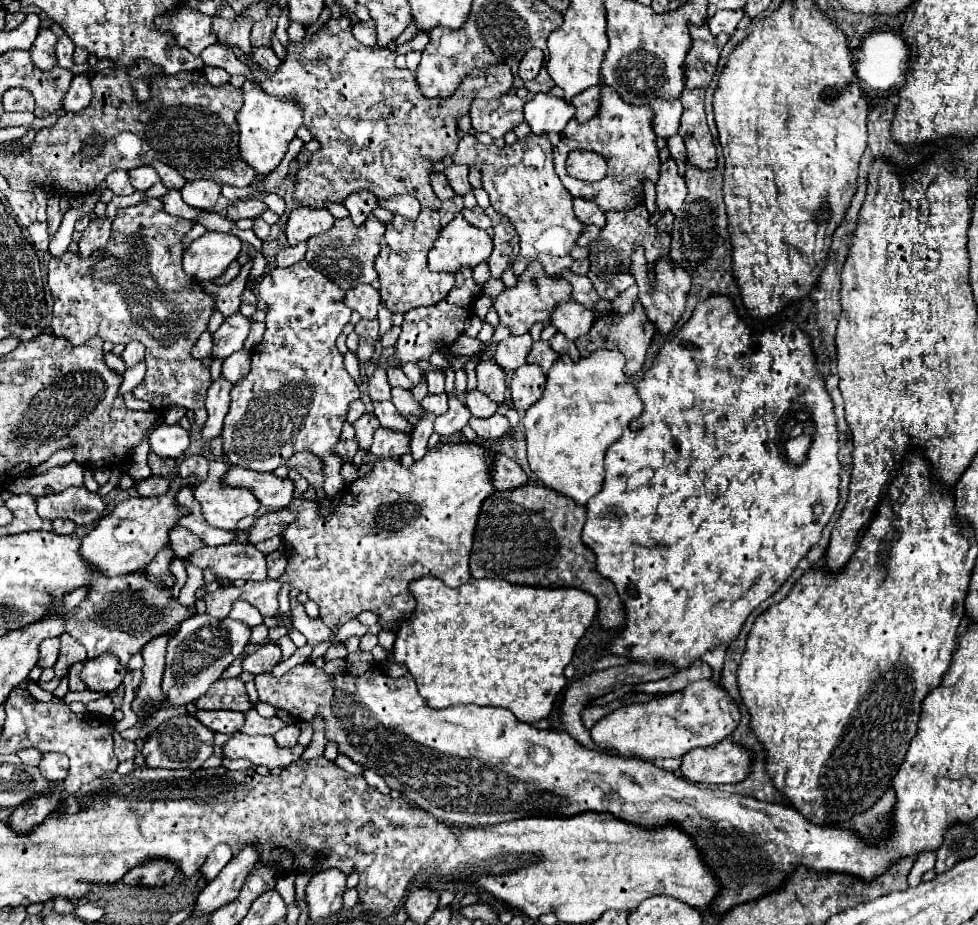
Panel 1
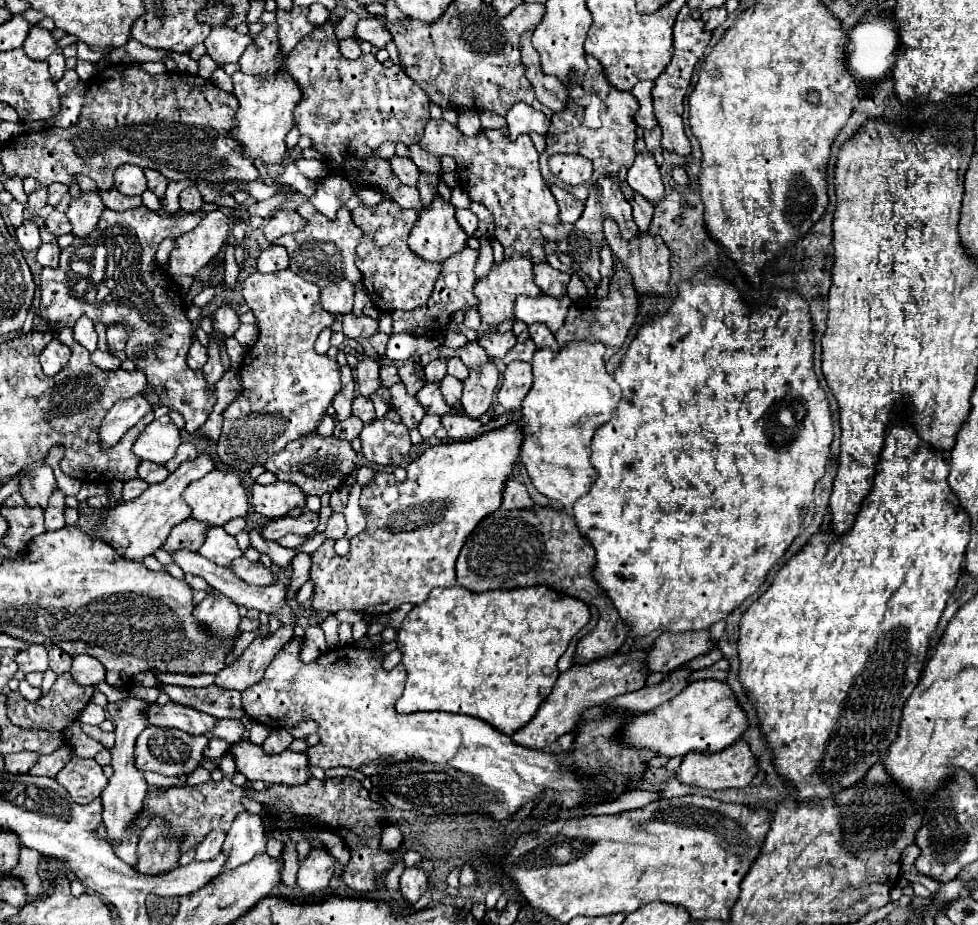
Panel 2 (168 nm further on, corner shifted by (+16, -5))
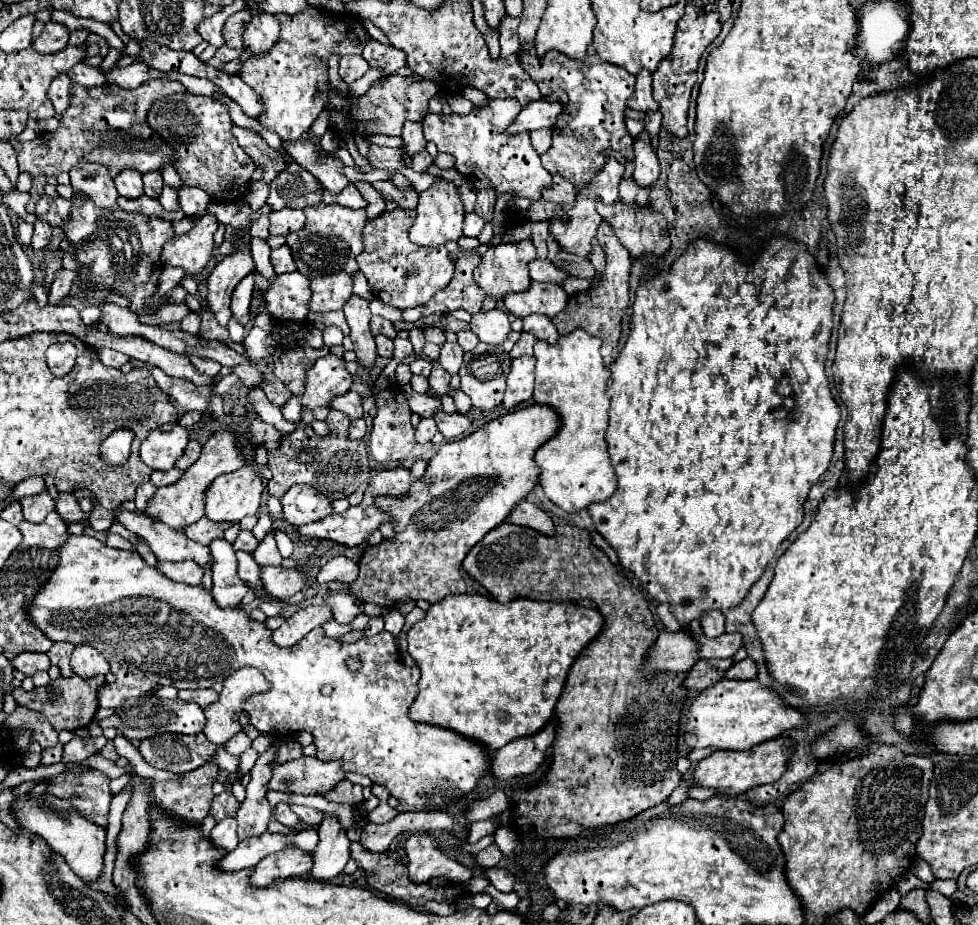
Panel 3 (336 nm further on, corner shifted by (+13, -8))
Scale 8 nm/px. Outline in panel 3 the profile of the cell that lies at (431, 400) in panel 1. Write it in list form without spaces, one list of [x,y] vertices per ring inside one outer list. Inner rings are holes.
[[[435,361],[433,363],[433,371],[429,375],[429,383],[431,383],[431,395],[433,397],[443,397],[449,393],[449,381],[451,381],[451,375]]]

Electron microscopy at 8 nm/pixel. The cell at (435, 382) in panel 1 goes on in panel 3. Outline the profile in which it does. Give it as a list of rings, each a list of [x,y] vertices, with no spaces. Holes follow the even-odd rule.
[[[445,343],[443,347],[441,347],[441,355],[439,355],[439,365],[447,371],[447,373],[451,373],[451,375],[455,375],[457,371],[459,371],[459,367],[461,367],[461,363],[463,363],[463,349],[459,349],[459,345],[457,343]]]

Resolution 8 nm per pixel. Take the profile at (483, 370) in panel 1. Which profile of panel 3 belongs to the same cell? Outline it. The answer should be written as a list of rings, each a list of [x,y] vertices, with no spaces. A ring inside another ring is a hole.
[[[459,331],[459,333],[457,333],[457,337],[459,337],[459,339],[457,339],[457,343],[463,347],[463,351],[465,351],[465,353],[473,351],[473,349],[477,347],[477,343],[479,343],[479,339],[477,339],[471,331]]]

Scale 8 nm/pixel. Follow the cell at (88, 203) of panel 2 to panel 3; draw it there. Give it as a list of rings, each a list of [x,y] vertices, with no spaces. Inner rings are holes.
[[[79,163],[69,171],[75,197],[89,197],[97,207],[113,207],[117,189],[107,169],[97,163]]]

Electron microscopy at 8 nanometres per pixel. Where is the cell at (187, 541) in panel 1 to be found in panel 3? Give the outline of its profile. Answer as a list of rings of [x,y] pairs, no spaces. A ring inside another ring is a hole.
[[[201,517],[195,525],[189,525],[187,529],[183,529],[183,533],[187,539],[191,539],[195,543],[209,545],[215,539],[223,539],[223,531],[229,527],[231,527],[231,523],[215,523],[215,521]]]

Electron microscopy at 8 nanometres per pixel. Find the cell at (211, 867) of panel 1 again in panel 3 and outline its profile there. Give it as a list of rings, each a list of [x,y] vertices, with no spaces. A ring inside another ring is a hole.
[[[223,819],[223,821],[219,821],[219,823],[213,827],[211,837],[209,837],[213,849],[231,853],[231,851],[237,847],[237,843],[239,843],[235,829],[237,829],[235,819]]]

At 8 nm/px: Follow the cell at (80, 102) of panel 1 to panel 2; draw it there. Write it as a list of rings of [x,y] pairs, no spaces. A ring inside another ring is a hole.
[[[66,70],[64,76],[62,76],[62,80],[58,82],[58,92],[60,92],[60,94],[66,94],[68,90],[76,88],[78,82],[80,82],[80,76],[76,74],[76,70]]]

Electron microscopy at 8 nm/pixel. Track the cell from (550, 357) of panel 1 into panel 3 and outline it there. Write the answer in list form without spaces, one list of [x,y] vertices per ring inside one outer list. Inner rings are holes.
[[[521,333],[521,339],[515,343],[515,347],[509,351],[509,357],[521,357],[521,355],[533,355],[533,345],[537,343],[535,337],[531,337],[531,333]]]

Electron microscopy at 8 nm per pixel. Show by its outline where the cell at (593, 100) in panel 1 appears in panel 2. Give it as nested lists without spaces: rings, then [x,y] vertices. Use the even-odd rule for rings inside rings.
[[[526,30],[520,38],[520,54],[522,54],[522,64],[526,68],[526,78],[534,86],[536,98],[546,108],[550,108],[552,112],[562,110],[562,106],[566,102],[566,96],[568,96],[568,90],[560,84],[560,80],[556,80],[552,76],[546,76],[540,70],[540,58],[538,58],[530,38],[532,38],[532,30]]]

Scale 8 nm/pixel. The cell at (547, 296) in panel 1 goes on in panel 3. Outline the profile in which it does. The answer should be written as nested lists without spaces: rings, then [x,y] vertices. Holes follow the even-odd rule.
[[[531,239],[489,247],[481,267],[475,269],[475,281],[493,299],[503,299],[507,293],[527,291],[531,285],[527,265],[535,257]]]

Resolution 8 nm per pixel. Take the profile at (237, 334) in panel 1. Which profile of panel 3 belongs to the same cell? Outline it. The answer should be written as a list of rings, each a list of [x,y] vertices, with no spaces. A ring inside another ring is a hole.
[[[253,273],[247,275],[233,291],[231,299],[231,313],[241,325],[249,323],[249,303],[251,303],[251,293],[253,293]]]

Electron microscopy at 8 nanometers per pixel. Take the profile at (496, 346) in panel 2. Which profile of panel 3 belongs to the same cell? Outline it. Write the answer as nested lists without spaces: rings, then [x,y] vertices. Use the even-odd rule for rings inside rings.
[[[493,309],[487,313],[475,313],[471,321],[471,331],[479,337],[479,341],[487,345],[503,345],[511,333],[511,323],[503,309]]]

